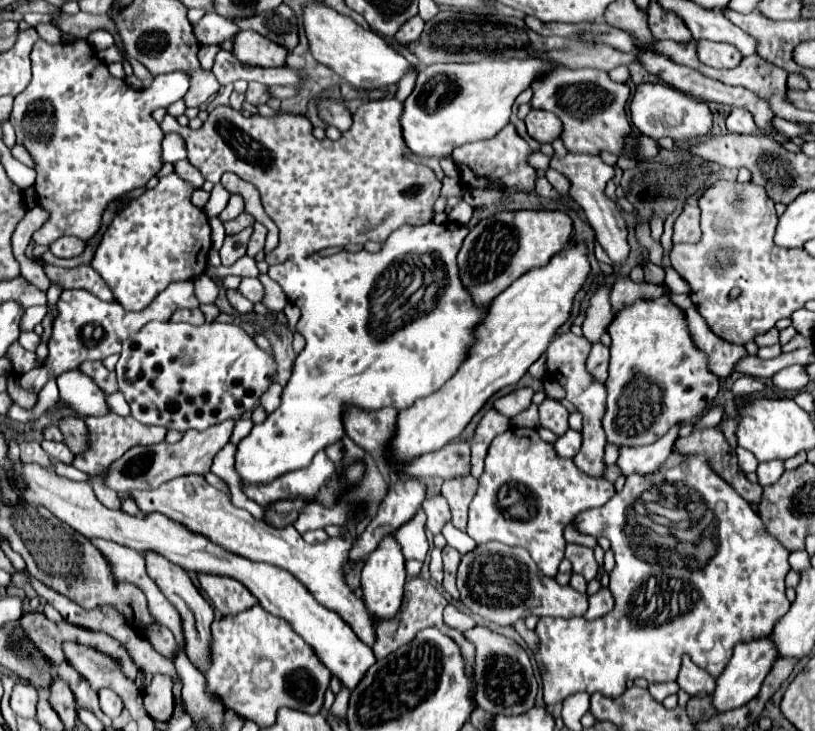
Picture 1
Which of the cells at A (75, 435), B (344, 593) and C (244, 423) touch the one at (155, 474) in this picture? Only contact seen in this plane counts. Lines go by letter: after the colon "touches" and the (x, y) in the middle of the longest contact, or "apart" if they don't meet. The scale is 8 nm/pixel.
A: apart
B: touches (166, 482)
C: touches (232, 430)

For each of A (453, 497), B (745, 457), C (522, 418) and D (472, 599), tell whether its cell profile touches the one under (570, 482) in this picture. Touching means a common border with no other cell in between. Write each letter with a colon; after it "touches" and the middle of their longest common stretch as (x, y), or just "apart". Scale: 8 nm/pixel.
A: touches (469, 505)
B: apart
C: touches (524, 426)
D: touches (522, 548)

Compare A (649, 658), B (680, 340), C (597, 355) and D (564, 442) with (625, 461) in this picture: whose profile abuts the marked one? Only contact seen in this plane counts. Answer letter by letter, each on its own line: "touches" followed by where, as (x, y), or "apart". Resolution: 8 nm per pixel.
A: touches (651, 472)
B: touches (653, 442)
C: apart
D: apart

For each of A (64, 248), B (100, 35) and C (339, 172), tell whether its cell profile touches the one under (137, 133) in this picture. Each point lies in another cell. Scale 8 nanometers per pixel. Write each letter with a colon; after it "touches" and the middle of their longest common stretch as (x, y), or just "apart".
A: touches (69, 235)
B: touches (90, 45)
C: touches (160, 127)

